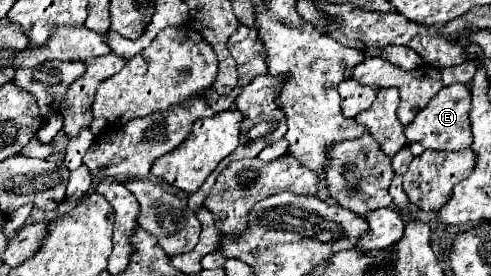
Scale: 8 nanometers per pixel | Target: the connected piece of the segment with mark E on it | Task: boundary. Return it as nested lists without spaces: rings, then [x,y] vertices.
[[[454,84],[442,88],[442,92],[438,92],[438,96],[434,96],[434,100],[430,100],[430,104],[422,112],[418,112],[418,116],[404,128],[406,142],[408,144],[420,142],[424,148],[432,148],[432,150],[468,148],[472,144],[472,130],[468,120],[470,108],[472,108],[472,96],[466,86]]]

